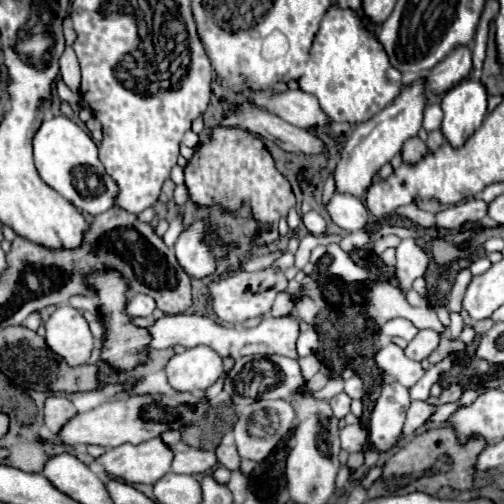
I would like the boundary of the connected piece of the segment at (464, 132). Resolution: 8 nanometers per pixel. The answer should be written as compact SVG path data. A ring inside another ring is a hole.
M462 80L442 98L442 134L452 148L460 148L474 130L482 124L486 114L488 94L482 82Z

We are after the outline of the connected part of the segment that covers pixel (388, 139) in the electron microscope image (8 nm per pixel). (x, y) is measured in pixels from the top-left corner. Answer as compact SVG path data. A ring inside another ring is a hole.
M420 78L420 80L412 82L410 88L400 92L400 96L392 104L388 104L382 112L372 116L368 122L356 126L354 132L350 134L346 146L342 148L336 170L334 170L336 192L344 192L344 194L352 194L356 198L362 198L366 194L366 190L370 188L372 178L376 176L378 168L384 166L386 162L390 162L402 150L402 142L416 136L418 130L422 128L424 104L426 104L426 92L424 92L424 80Z

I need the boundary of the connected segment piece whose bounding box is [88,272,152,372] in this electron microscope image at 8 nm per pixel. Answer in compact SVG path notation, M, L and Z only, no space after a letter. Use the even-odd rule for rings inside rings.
M92 272L92 276L88 276L88 288L92 288L92 294L98 298L98 310L102 314L102 320L106 322L106 338L102 344L100 360L114 372L134 370L136 366L144 364L148 360L148 344L152 336L148 336L148 328L134 326L132 316L124 312L124 304L128 300L128 280L124 280L120 272Z

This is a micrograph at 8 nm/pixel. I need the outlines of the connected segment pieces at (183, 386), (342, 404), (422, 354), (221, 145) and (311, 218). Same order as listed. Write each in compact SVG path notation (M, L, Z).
M208 346L188 348L182 354L176 354L166 364L168 384L174 390L206 390L212 386L224 372L222 358Z
M342 392L330 400L330 406L332 406L332 412L336 418L344 418L350 412L350 396Z
M420 330L416 338L408 342L408 346L404 348L404 354L410 360L424 360L438 348L438 342L440 342L440 334L436 334L434 330Z
M214 128L212 140L196 148L186 166L186 188L190 192L190 200L200 208L222 208L222 212L236 212L242 204L248 204L252 218L272 228L276 228L278 220L296 204L290 182L276 170L264 144L238 128Z
M308 212L308 214L304 214L302 216L302 222L304 222L304 226L312 232L312 234L324 234L326 232L326 222L324 222L324 218L318 214L318 212Z

